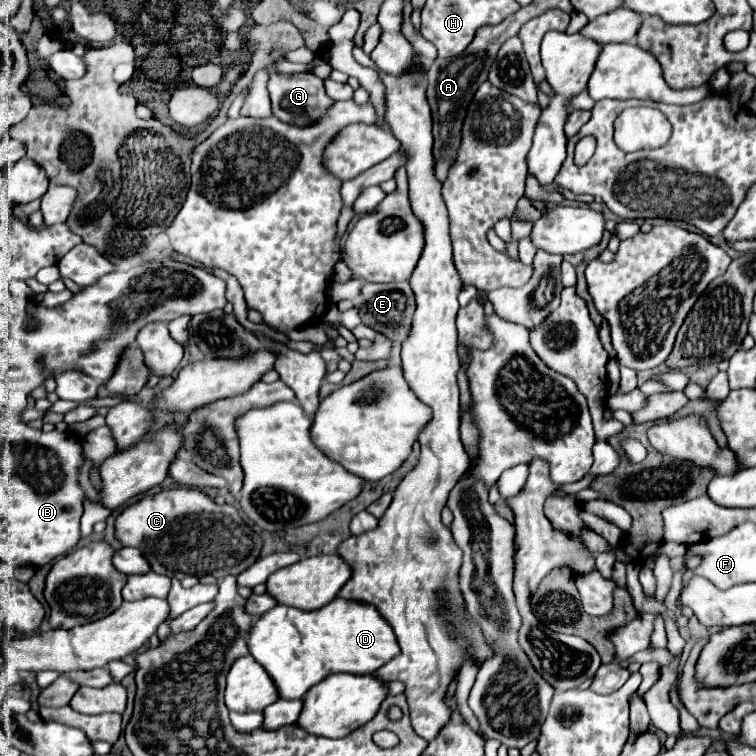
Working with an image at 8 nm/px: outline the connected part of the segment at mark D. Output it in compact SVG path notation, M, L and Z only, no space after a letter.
M344 598L312 612L278 604L252 624L248 650L266 668L284 700L300 700L328 674L372 674L400 652L396 634L372 604Z

